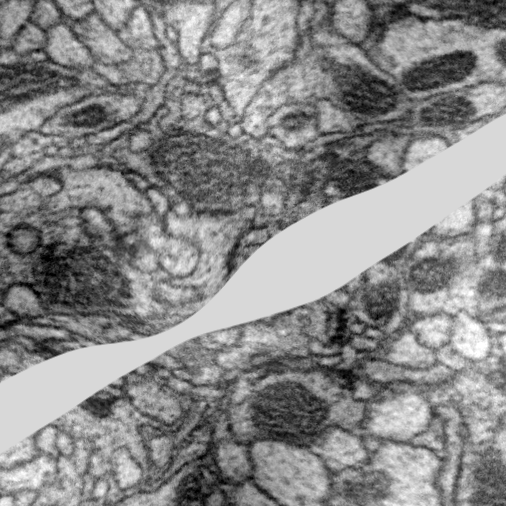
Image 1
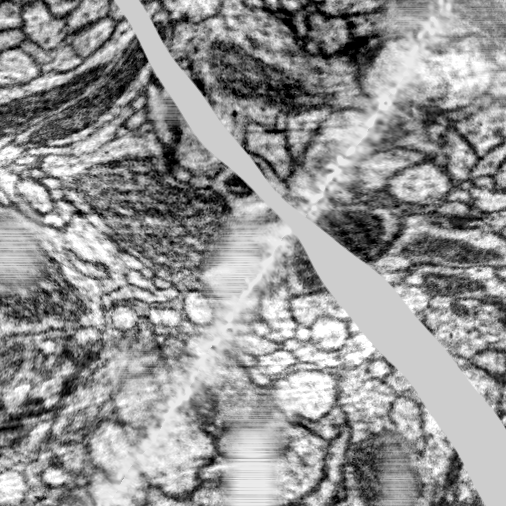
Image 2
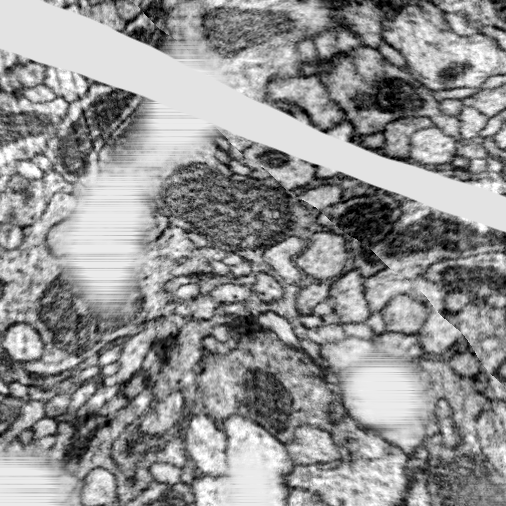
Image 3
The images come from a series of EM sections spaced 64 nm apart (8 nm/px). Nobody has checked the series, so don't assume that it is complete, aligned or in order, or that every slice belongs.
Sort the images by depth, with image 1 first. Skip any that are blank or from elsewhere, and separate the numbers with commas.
1, 3, 2

